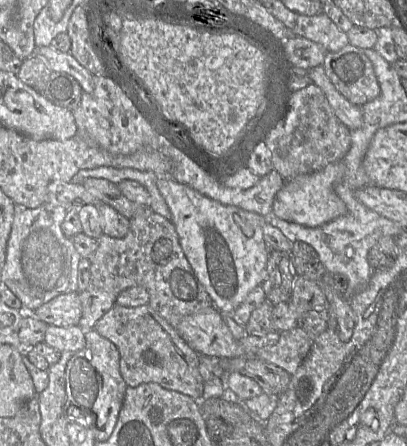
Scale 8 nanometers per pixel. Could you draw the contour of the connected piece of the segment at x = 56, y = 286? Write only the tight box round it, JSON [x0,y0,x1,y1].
[1,203,81,314]

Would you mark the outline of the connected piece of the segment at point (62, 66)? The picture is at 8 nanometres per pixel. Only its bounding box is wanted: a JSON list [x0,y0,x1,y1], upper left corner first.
[31,46,93,92]

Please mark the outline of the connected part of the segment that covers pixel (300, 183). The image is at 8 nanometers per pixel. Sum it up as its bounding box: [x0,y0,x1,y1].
[273,160,347,228]

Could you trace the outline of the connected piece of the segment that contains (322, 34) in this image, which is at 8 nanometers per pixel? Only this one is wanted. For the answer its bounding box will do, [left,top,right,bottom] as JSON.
[293,14,349,52]

